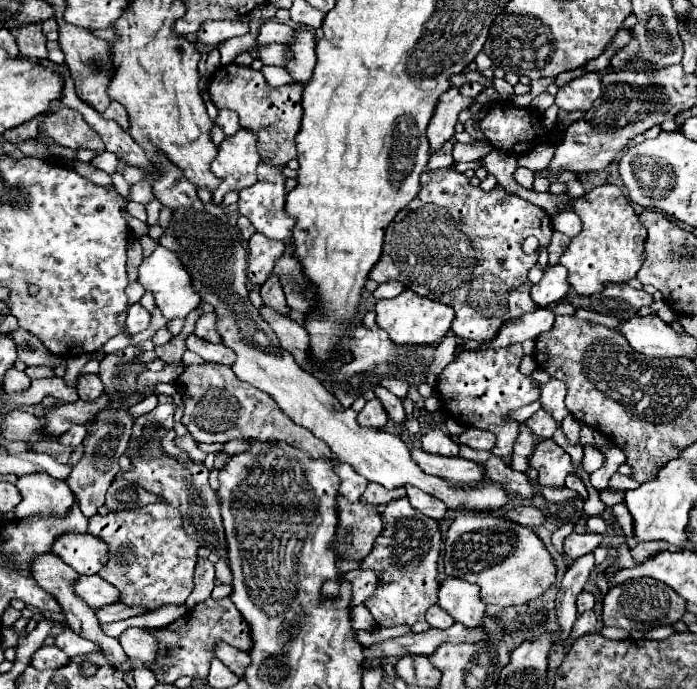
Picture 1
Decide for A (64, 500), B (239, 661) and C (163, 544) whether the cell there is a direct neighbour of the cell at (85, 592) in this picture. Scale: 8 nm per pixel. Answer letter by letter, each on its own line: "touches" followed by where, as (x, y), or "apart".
A: apart
B: apart
C: touches (110, 584)

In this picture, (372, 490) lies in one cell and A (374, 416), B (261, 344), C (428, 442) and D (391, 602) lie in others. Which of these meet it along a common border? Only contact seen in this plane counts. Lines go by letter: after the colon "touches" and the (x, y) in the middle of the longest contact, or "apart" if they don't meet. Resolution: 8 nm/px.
A: apart
B: touches (385, 486)
C: apart
D: touches (393, 499)

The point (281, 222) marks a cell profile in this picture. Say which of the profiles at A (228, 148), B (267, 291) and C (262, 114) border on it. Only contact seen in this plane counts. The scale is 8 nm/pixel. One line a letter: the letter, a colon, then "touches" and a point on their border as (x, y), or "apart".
A: touches (256, 178)
B: apart
C: touches (270, 164)

